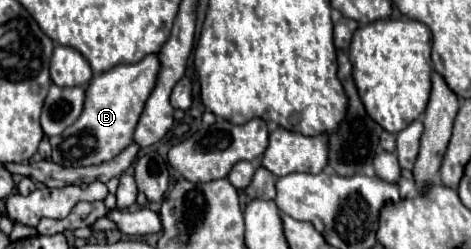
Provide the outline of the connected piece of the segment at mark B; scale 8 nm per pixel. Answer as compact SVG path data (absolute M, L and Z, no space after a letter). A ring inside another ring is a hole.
M146 55L140 63L118 65L96 75L86 87L86 103L82 115L62 133L62 139L52 139L52 161L64 167L98 165L114 159L132 143L134 129L146 99L158 79L158 55Z

